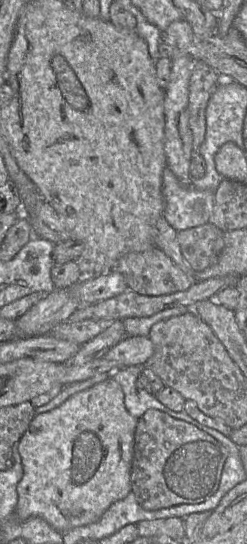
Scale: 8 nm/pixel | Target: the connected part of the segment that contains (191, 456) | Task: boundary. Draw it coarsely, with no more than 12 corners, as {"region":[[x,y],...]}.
{"region":[[148,409],[131,488],[146,510],[202,503],[226,448]]}

